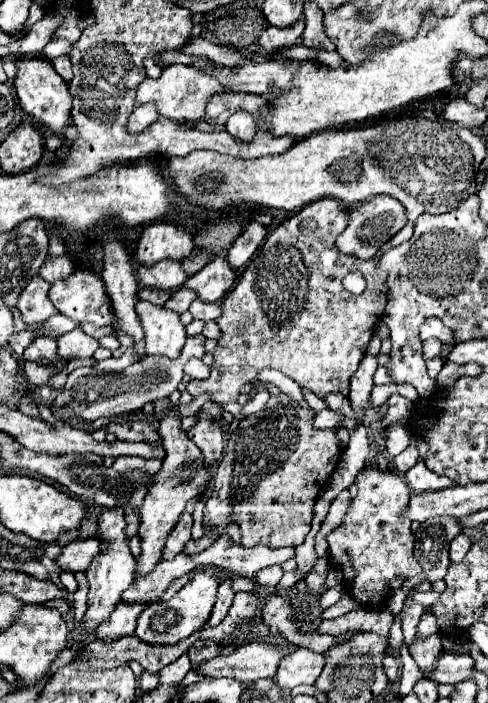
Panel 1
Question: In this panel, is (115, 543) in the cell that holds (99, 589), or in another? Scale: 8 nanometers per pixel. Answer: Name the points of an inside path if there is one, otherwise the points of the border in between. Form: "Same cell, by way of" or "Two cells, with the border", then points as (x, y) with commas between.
Same cell, by way of (102, 590), (103, 575)

